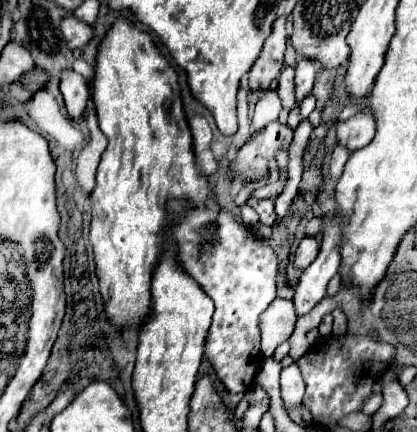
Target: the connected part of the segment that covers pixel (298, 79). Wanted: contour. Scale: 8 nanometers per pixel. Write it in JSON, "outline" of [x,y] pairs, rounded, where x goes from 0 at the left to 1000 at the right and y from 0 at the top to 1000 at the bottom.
{"outline":[[[736,137],[712,141],[712,155],[707,155],[707,229],[717,238],[746,215],[760,164],[765,164],[760,146],[741,146]]]}

